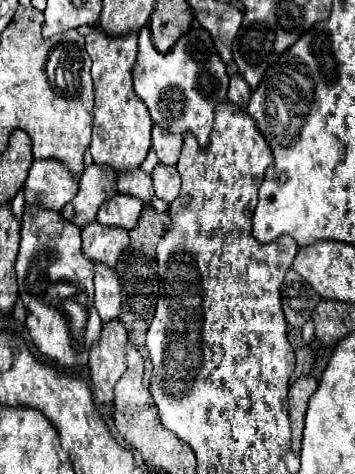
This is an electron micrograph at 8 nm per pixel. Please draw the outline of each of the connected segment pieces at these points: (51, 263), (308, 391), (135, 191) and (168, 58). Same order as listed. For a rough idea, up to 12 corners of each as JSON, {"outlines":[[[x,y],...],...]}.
{"outlines":[[[25,206],[15,260],[33,344],[85,368],[103,322],[81,228]],[[303,376],[289,388],[291,448],[301,452],[307,402],[317,380]],[[141,168],[119,174],[117,190],[137,196],[145,206],[153,198],[151,176]],[[207,30],[167,54],[139,32],[135,94],[157,126],[207,148],[225,64]]]}

